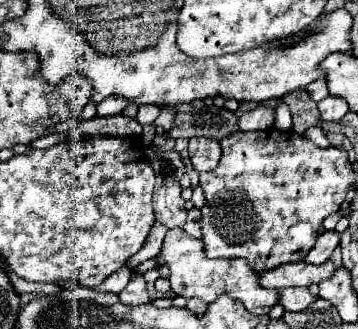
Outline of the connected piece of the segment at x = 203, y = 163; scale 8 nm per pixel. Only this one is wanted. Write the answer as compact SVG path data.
M194 137L194 139L190 139L188 153L190 153L192 167L194 167L198 173L204 173L204 171L210 171L210 169L214 169L214 167L218 165L222 151L220 151L218 139Z

